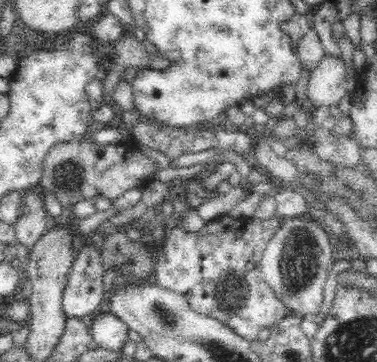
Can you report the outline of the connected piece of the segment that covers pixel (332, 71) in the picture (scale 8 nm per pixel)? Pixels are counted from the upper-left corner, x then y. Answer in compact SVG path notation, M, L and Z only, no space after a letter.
M326 54L310 72L307 102L316 108L329 108L338 106L347 95L347 70L343 60Z

